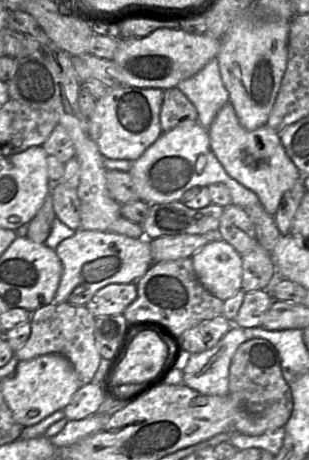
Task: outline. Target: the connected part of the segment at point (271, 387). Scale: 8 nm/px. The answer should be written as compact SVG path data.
M252 338L237 348L229 369L229 394L249 413L235 424L238 433L258 436L289 421L293 411L291 389L283 377L278 351L268 340Z

